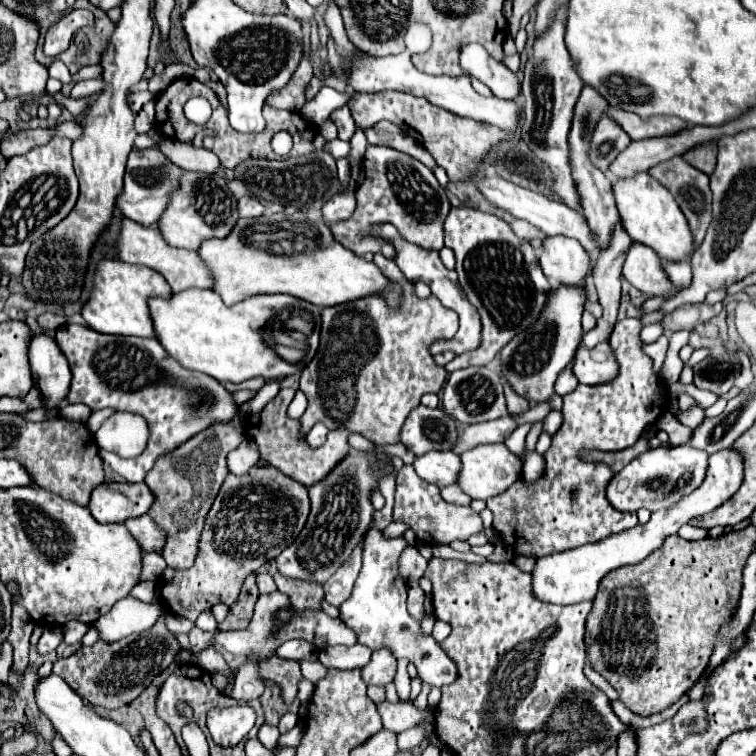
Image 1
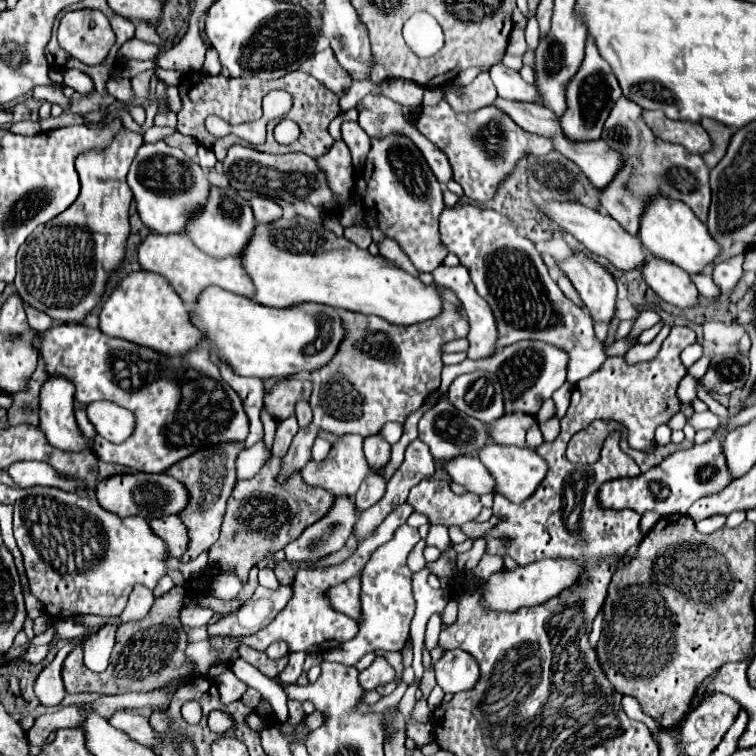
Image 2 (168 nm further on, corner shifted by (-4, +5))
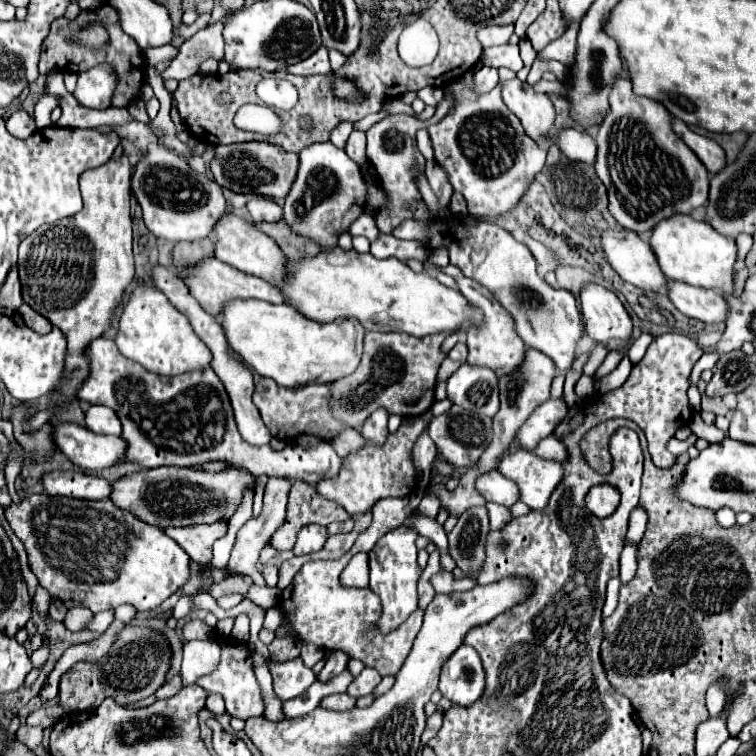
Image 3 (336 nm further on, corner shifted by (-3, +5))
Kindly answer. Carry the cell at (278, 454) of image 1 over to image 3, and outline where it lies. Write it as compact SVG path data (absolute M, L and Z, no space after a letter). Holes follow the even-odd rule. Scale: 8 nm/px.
M417 417L411 425L401 425L395 433L389 433L389 441L383 445L369 443L357 453L351 453L343 463L343 473L333 477L331 481L321 481L317 485L317 493L339 503L351 515L365 515L373 509L379 499L385 497L407 497L417 489L417 471L413 465L411 449L417 437L423 433L425 421Z

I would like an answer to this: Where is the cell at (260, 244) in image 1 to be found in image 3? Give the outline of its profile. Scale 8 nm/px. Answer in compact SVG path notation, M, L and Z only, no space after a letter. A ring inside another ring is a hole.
M341 247L331 249L327 253L319 253L311 259L303 259L299 263L289 263L289 279L281 287L289 305L303 311L307 317L331 323L343 317L355 317L365 329L369 331L403 331L415 337L435 335L435 333L455 333L459 329L467 331L471 325L479 325L483 313L475 309L457 289L449 289L441 285L437 279L429 277L425 271L415 273L407 263L399 259L375 259L371 253L357 253L357 251L343 251Z

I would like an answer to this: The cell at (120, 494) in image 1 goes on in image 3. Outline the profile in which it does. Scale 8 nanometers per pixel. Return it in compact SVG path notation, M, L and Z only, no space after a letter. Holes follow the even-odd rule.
M165 465L159 469L147 469L139 473L125 475L123 479L113 483L111 501L137 519L167 529L167 527L185 527L185 525L201 525L201 523L217 523L223 519L231 519L237 507L243 501L245 489L255 489L257 479L247 473L247 469L227 467L219 473L195 471L191 467L175 467Z

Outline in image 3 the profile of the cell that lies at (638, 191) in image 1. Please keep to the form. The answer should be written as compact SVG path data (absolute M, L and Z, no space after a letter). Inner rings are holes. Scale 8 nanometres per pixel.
M673 215L667 221L659 221L649 239L659 267L667 279L683 281L693 287L717 289L725 295L731 295L735 289L735 261L737 261L737 245L735 239L721 235L705 221L695 221L691 215Z

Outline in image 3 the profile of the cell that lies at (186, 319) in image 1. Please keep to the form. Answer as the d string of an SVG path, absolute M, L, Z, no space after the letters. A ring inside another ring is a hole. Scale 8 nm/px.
M259 299L229 301L219 319L229 345L243 357L243 361L261 377L271 377L283 387L331 383L351 375L361 361L365 329L359 321L357 327L349 319L323 325L287 303L271 305Z

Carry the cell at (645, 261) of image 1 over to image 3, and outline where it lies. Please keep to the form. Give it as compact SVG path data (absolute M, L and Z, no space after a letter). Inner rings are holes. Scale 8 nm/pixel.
M669 281L667 295L683 315L709 325L723 323L729 315L729 305L725 297L711 289L695 289L679 281Z

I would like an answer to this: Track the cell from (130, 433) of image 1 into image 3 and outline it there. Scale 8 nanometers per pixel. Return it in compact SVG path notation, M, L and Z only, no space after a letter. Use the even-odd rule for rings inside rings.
M91 405L85 413L87 429L101 435L121 435L121 421L117 419L113 409L103 405Z

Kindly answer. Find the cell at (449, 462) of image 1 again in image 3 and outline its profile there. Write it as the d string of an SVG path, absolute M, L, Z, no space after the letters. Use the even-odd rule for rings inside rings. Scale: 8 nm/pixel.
M499 471L481 475L481 479L477 481L477 489L487 501L499 503L503 507L511 507L519 501L519 487L515 485L515 481L503 477Z

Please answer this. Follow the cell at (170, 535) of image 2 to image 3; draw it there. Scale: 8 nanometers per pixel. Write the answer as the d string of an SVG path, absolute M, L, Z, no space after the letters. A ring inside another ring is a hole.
M211 523L211 525L191 525L183 529L167 529L165 531L171 539L175 539L185 553L191 557L191 561L197 561L201 565L209 565L213 557L213 543L227 533L225 523Z

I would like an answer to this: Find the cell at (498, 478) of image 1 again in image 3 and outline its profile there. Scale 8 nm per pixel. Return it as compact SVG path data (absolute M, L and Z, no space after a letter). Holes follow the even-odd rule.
M517 449L503 457L499 473L519 485L521 501L531 509L545 509L551 493L563 481L563 465L537 457L533 451Z

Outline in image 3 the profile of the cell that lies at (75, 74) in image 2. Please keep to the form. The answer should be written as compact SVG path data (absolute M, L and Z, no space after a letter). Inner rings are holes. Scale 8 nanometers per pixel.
M109 63L95 65L93 69L79 73L79 81L73 91L73 97L83 107L107 109L111 107L111 97L115 93L115 87L117 87L115 69Z

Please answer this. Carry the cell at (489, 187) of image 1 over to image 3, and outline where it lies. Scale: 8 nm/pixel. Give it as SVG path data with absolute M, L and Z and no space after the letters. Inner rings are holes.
M609 229L601 233L601 241L605 259L621 275L621 279L643 291L667 291L667 277L663 277L651 245L635 231Z

